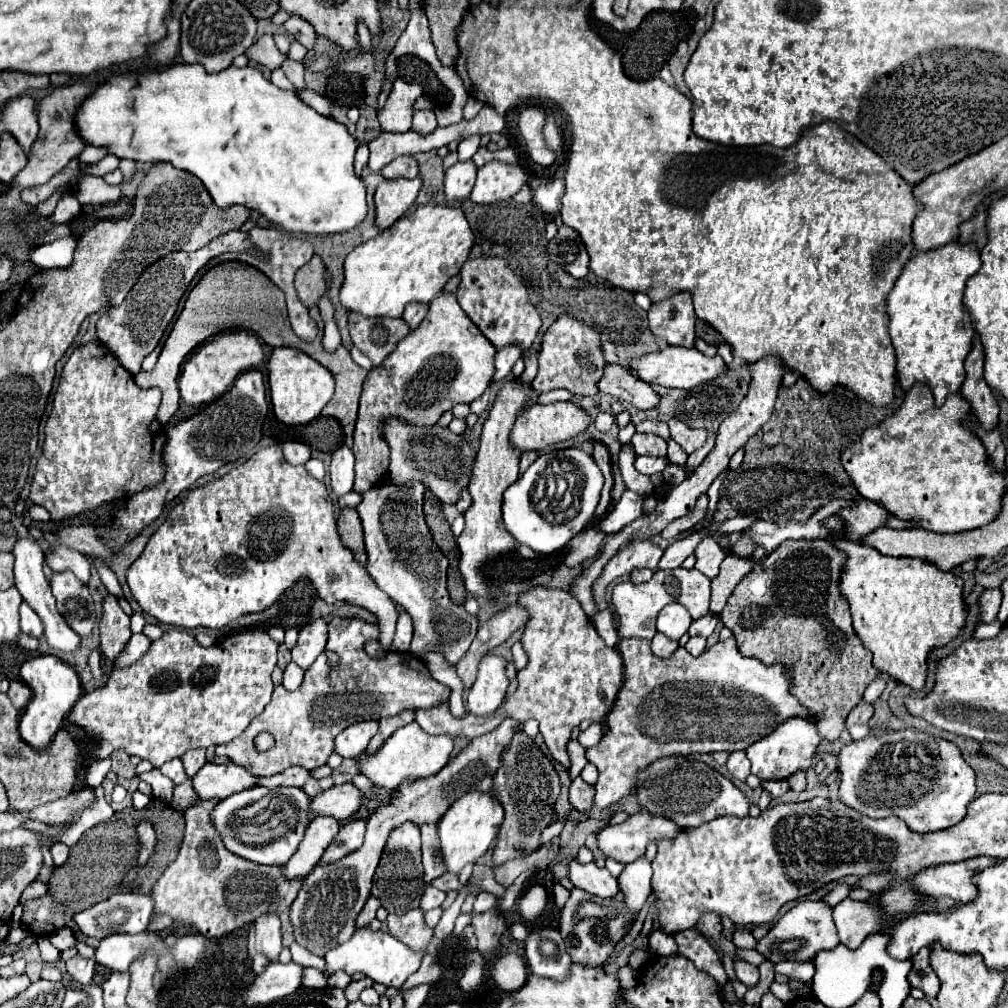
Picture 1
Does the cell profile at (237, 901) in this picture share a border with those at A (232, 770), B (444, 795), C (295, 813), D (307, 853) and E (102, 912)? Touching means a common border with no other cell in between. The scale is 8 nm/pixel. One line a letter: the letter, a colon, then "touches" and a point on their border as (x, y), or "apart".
A: touches (208, 799)
B: touches (297, 894)
C: touches (229, 849)
D: touches (287, 879)
E: touches (152, 900)

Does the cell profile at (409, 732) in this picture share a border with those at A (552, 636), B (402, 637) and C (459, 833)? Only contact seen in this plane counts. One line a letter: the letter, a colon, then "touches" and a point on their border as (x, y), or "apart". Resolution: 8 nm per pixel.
A: touches (432, 733)
B: apart
C: apart

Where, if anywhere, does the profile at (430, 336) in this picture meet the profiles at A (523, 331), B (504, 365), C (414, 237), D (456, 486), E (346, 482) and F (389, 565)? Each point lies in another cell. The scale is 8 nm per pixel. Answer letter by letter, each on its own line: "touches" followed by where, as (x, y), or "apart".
A: touches (474, 323)
B: touches (493, 365)
C: touches (434, 298)
D: touches (386, 441)
E: touches (353, 468)
F: touches (370, 488)

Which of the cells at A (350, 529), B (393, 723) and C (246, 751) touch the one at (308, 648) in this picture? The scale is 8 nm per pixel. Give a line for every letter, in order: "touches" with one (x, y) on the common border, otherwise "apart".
A: apart
B: apart
C: touches (324, 646)

